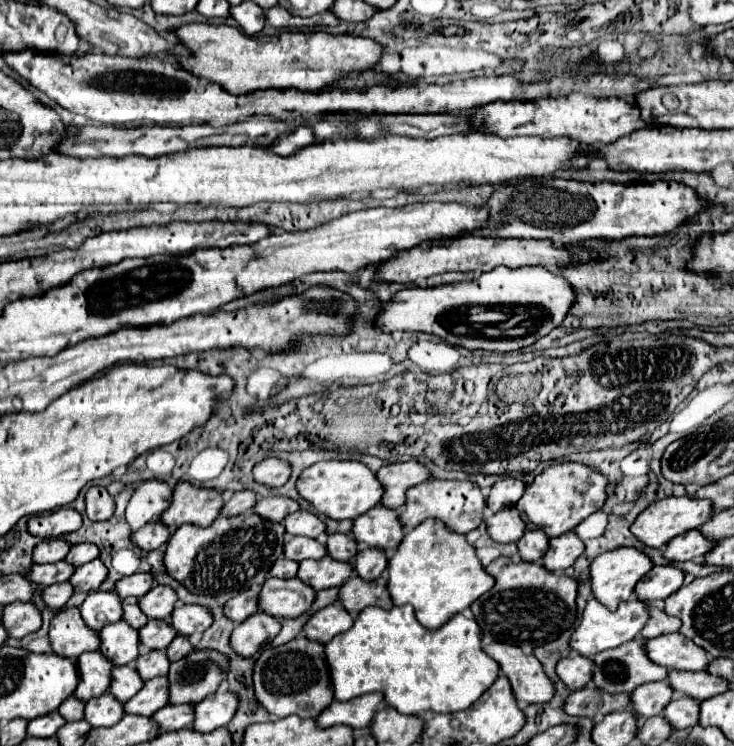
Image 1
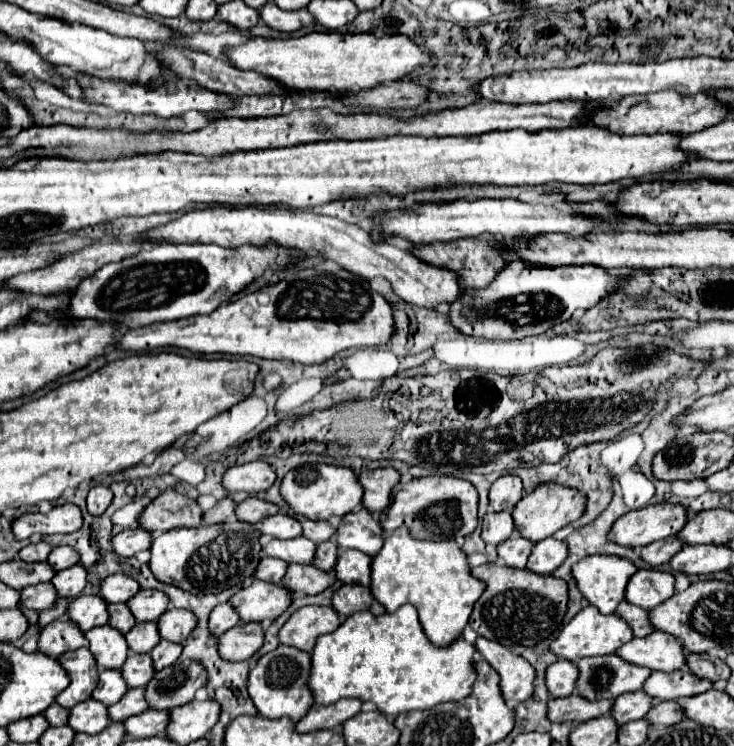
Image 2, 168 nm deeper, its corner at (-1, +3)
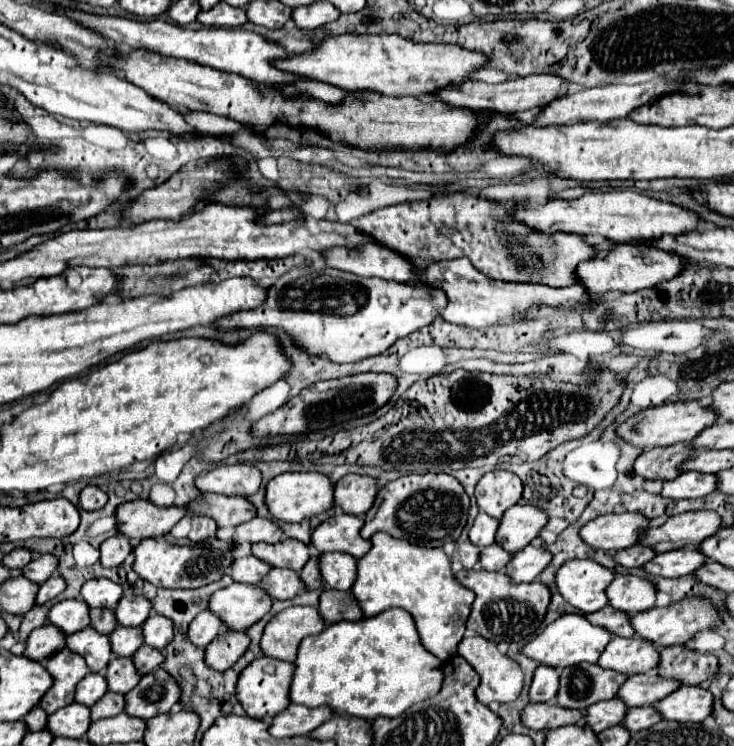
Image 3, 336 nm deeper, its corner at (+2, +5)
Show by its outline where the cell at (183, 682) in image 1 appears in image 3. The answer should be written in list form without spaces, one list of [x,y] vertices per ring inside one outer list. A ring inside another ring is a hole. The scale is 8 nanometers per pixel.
[[[162,668],[140,678],[140,682],[124,696],[124,712],[132,718],[150,720],[158,714],[170,712],[172,704],[180,700],[180,686]]]

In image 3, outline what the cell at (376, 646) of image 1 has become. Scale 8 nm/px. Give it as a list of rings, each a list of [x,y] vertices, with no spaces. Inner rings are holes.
[[[400,608],[386,610],[372,618],[362,618],[358,622],[344,620],[330,624],[320,634],[306,636],[298,646],[294,666],[294,678],[290,684],[290,700],[294,704],[304,704],[308,708],[328,706],[332,714],[348,714],[370,722],[380,716],[396,718],[406,712],[406,708],[434,696],[434,692],[442,686],[440,660],[422,648],[412,616]]]

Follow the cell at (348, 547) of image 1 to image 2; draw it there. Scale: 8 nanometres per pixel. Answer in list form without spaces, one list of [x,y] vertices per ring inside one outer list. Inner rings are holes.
[[[321,542],[315,554],[315,566],[321,570],[331,570],[337,564],[337,544],[335,542]]]

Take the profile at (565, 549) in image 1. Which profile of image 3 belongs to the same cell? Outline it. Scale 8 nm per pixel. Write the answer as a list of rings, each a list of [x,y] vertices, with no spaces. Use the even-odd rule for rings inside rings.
[[[526,546],[526,548],[518,550],[518,554],[512,556],[512,560],[506,564],[504,572],[514,582],[534,582],[540,576],[540,572],[548,566],[548,562],[550,562],[548,550]]]

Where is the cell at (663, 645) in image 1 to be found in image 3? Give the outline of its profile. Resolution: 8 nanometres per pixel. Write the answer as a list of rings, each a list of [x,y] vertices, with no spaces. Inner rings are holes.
[[[612,638],[598,660],[600,668],[614,670],[624,676],[652,672],[654,664],[658,664],[656,646],[638,638]]]

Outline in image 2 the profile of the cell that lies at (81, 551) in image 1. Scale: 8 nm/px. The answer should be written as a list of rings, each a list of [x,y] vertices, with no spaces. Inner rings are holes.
[[[59,546],[59,548],[53,548],[53,552],[49,554],[49,564],[53,564],[55,570],[65,570],[69,566],[75,566],[79,564],[79,552],[71,546]]]

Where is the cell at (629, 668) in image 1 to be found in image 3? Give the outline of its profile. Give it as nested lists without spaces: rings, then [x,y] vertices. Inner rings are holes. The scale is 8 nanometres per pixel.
[[[598,664],[564,668],[560,672],[556,704],[562,708],[584,710],[590,704],[614,698],[624,680],[626,676],[618,676],[618,672],[606,672],[604,668],[598,668]]]

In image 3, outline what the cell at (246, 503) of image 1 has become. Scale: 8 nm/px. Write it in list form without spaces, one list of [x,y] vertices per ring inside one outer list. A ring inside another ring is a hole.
[[[198,516],[198,518],[192,518],[192,530],[188,534],[188,538],[192,542],[204,542],[208,538],[214,538],[216,534],[216,524],[214,520],[210,520],[208,516]]]

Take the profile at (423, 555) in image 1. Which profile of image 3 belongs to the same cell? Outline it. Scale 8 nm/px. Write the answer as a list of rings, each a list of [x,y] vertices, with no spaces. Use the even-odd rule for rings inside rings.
[[[384,532],[374,534],[370,542],[372,548],[362,558],[356,560],[356,580],[352,584],[352,594],[358,606],[362,608],[364,616],[370,618],[388,608],[402,608],[414,618],[420,642],[430,654],[434,654],[440,660],[448,660],[450,656],[456,656],[456,646],[464,638],[466,620],[470,614],[470,606],[474,602],[474,594],[456,582],[450,570],[450,558],[442,552],[442,548],[418,548],[406,540],[394,540]]]

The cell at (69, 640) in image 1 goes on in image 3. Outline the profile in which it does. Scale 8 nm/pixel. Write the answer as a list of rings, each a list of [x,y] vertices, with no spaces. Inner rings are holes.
[[[44,624],[30,632],[22,656],[28,660],[34,660],[34,662],[42,662],[44,658],[48,658],[54,652],[64,648],[64,638],[66,636],[62,636],[62,632],[54,632],[54,628]]]

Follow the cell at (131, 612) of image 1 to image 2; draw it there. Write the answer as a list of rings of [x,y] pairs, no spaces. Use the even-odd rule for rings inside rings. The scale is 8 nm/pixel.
[[[127,602],[121,604],[109,604],[109,612],[111,612],[111,620],[109,624],[117,630],[123,630],[123,634],[127,634],[133,626],[135,626],[135,616],[131,614]]]

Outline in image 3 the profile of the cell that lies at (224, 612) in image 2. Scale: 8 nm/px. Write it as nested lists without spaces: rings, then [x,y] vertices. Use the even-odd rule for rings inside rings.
[[[200,612],[188,626],[188,640],[194,644],[194,646],[208,646],[220,632],[220,626],[222,622],[218,622],[218,618],[212,614],[212,612]]]

